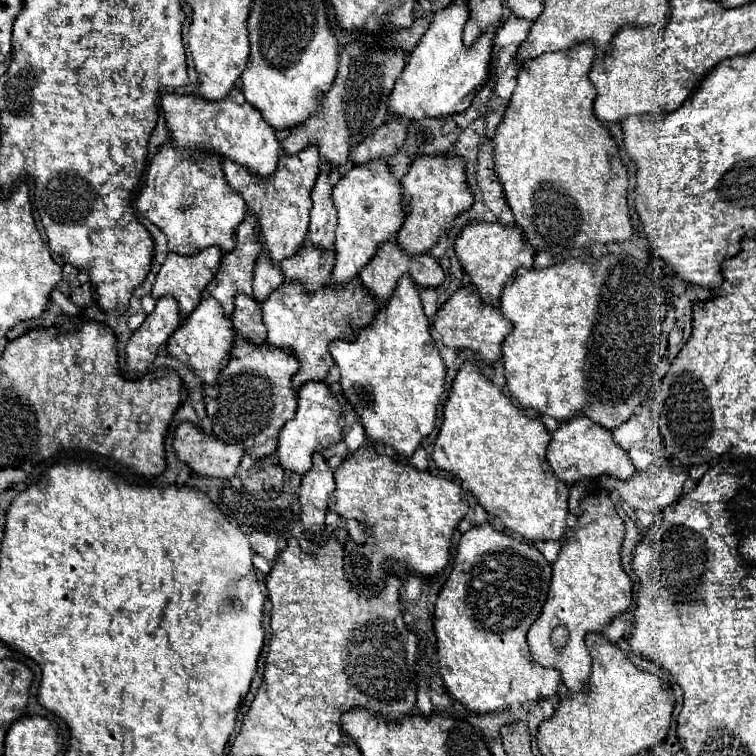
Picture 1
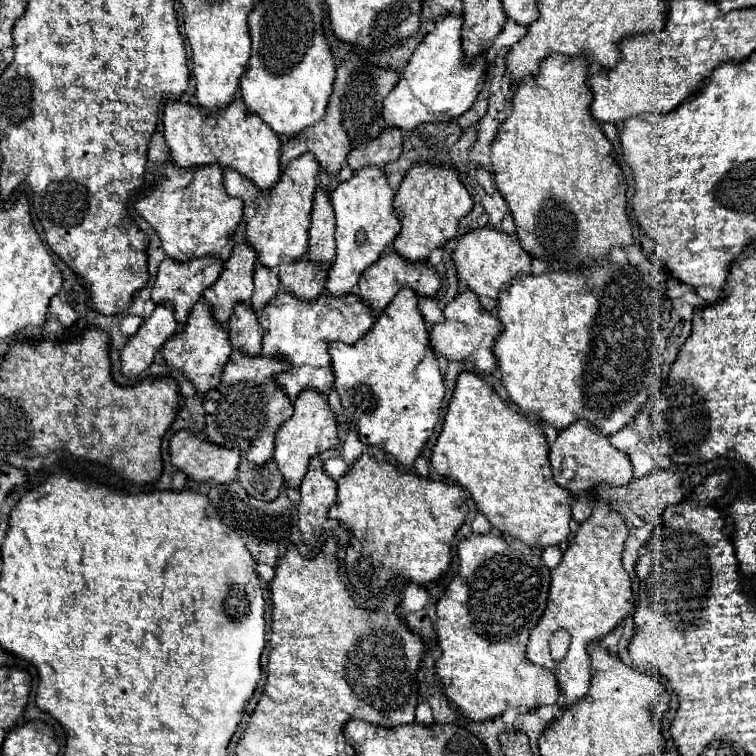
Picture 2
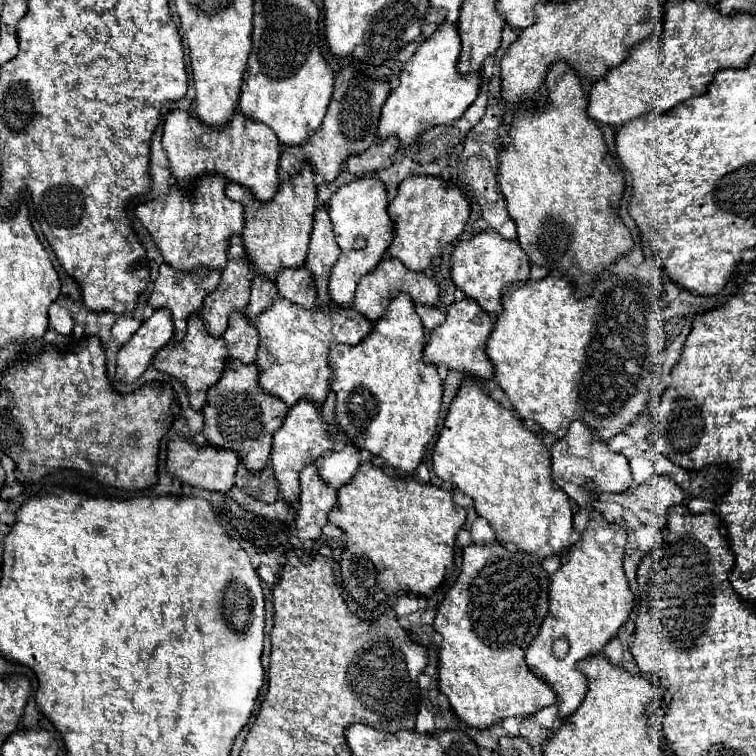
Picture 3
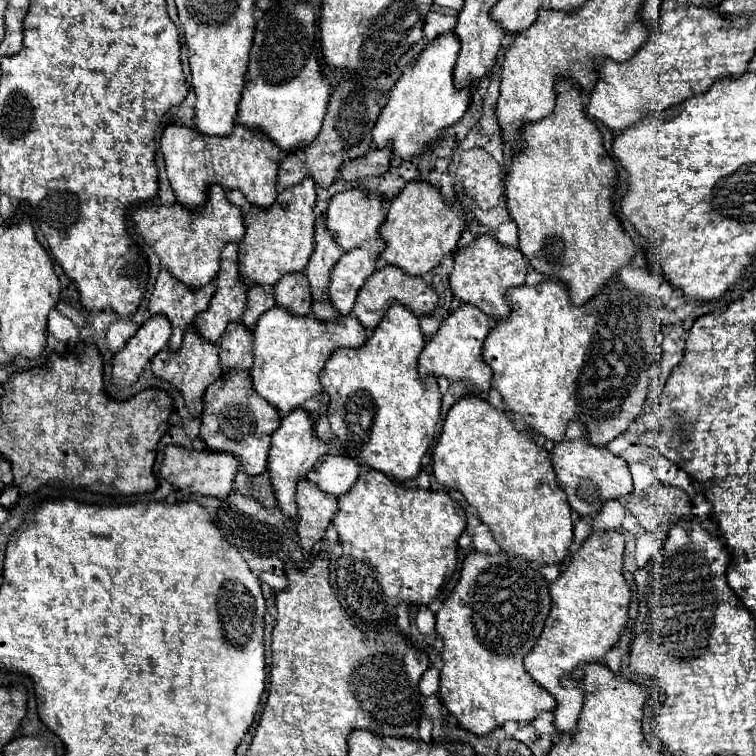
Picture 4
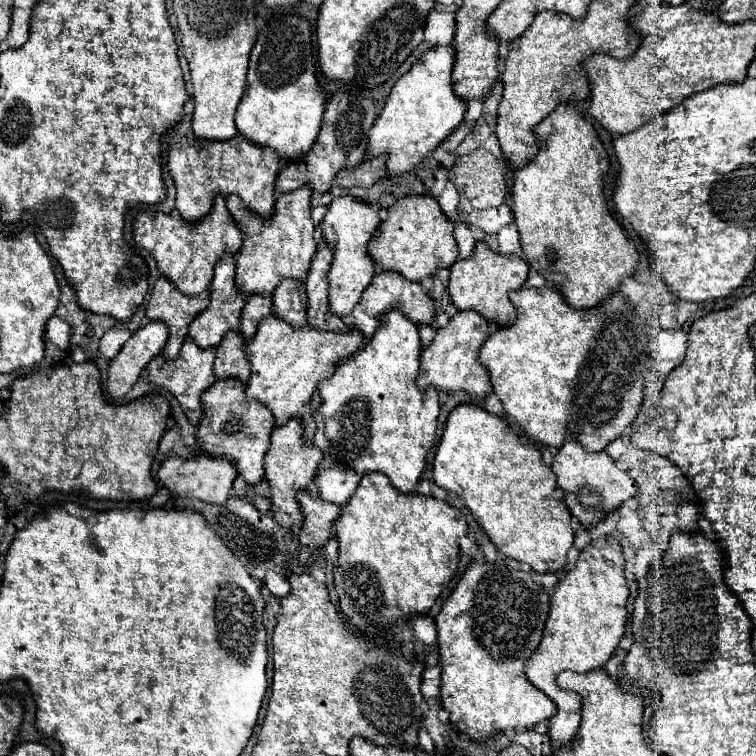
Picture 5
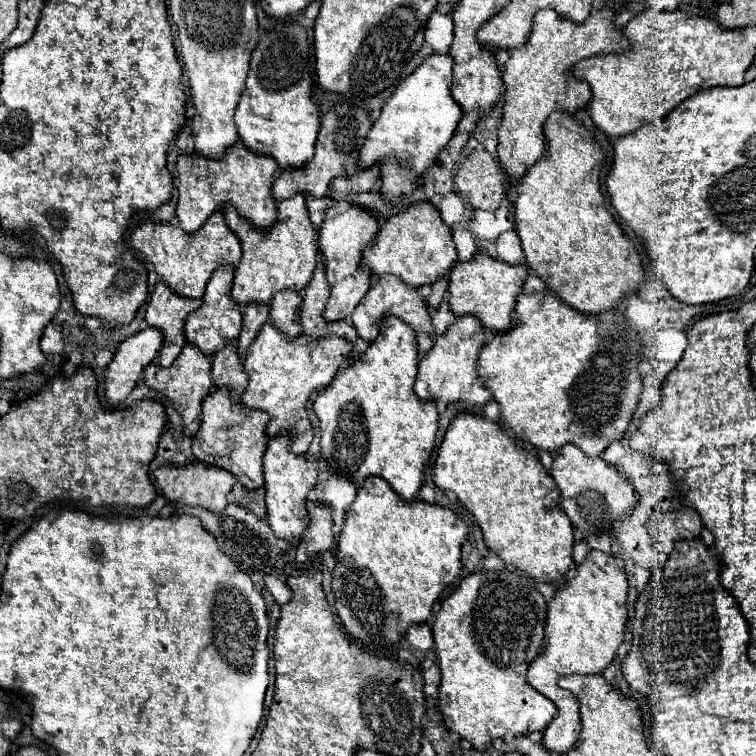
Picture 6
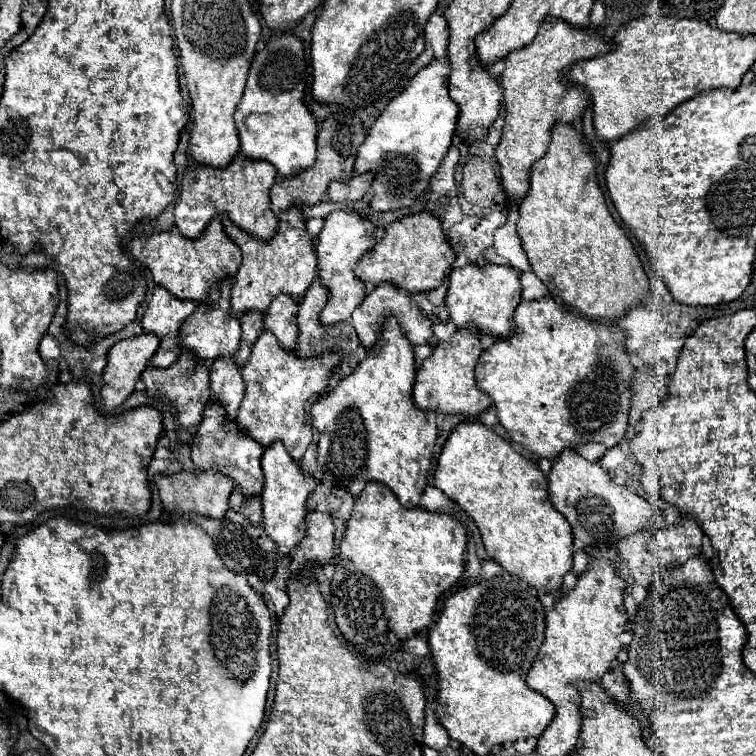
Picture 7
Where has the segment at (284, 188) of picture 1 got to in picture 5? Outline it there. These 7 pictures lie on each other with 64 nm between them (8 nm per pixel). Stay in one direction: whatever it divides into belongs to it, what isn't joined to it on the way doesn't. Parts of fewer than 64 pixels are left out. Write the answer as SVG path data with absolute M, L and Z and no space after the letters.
M308 186L304 190L294 190L292 194L282 194L276 200L274 216L264 220L256 214L248 212L246 206L234 196L226 198L228 212L232 214L236 226L244 234L242 248L236 256L236 288L238 292L248 298L254 294L272 296L274 290L286 278L296 282L304 282L316 254L316 240L314 240L314 220L310 218L310 194Z

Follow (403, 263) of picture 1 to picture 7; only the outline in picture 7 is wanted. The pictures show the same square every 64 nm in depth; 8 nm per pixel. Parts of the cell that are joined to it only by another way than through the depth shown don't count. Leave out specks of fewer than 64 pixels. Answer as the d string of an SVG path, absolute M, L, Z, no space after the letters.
M378 286L364 298L364 302L352 314L352 326L360 338L360 344L366 350L370 350L378 342L378 326L382 326L386 322L386 318L390 318L390 316L394 316L398 320L400 330L404 332L404 336L410 340L412 346L434 342L432 322L426 316L422 316L420 308L412 302L412 296L404 294L402 290L392 290L392 286Z

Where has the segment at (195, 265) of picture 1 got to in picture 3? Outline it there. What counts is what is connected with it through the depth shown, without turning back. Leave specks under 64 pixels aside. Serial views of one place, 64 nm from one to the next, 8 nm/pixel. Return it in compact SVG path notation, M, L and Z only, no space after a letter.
M160 266L160 274L154 282L148 304L154 310L168 308L174 322L174 342L180 342L186 334L186 322L204 306L204 298L216 290L220 274L208 274L208 278L188 278L188 274L176 274L172 266Z

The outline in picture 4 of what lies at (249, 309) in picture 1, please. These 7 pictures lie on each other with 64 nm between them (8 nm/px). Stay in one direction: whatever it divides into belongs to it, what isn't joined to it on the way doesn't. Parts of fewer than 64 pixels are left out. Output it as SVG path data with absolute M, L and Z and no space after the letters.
M232 324L220 338L220 368L244 370L252 368L252 332L242 324Z

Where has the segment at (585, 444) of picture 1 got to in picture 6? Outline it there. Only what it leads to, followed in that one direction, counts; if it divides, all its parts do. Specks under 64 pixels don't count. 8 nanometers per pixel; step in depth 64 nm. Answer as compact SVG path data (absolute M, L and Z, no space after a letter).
M566 444L556 452L550 476L554 478L560 490L560 508L568 514L572 526L580 530L584 538L614 534L616 526L624 522L624 518L636 506L634 488L618 474L618 470L608 466L600 456L598 458L586 456L572 444Z

